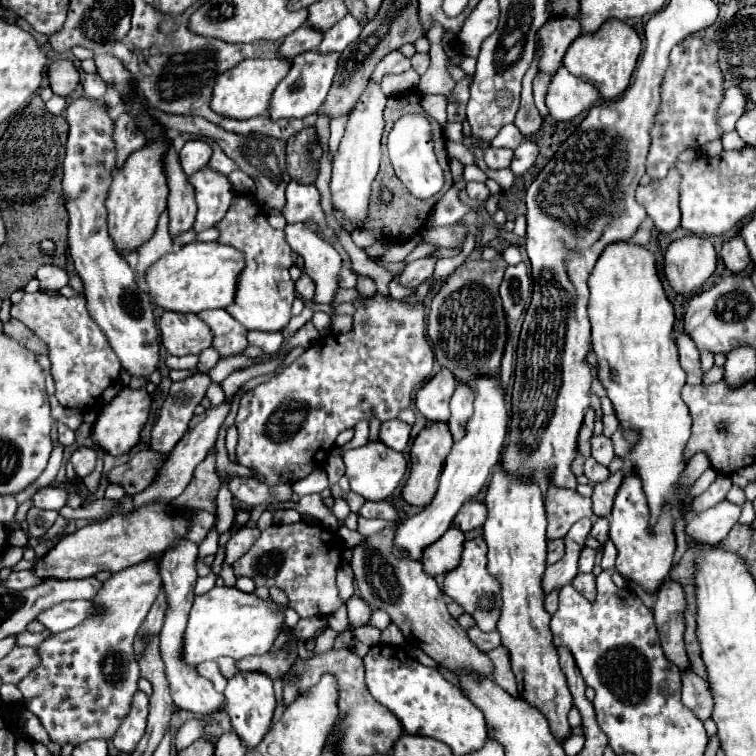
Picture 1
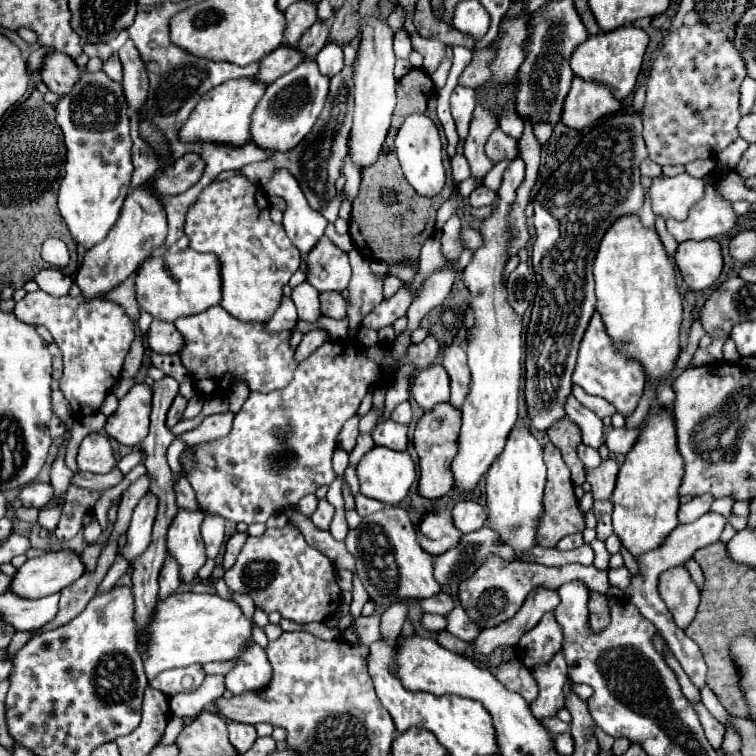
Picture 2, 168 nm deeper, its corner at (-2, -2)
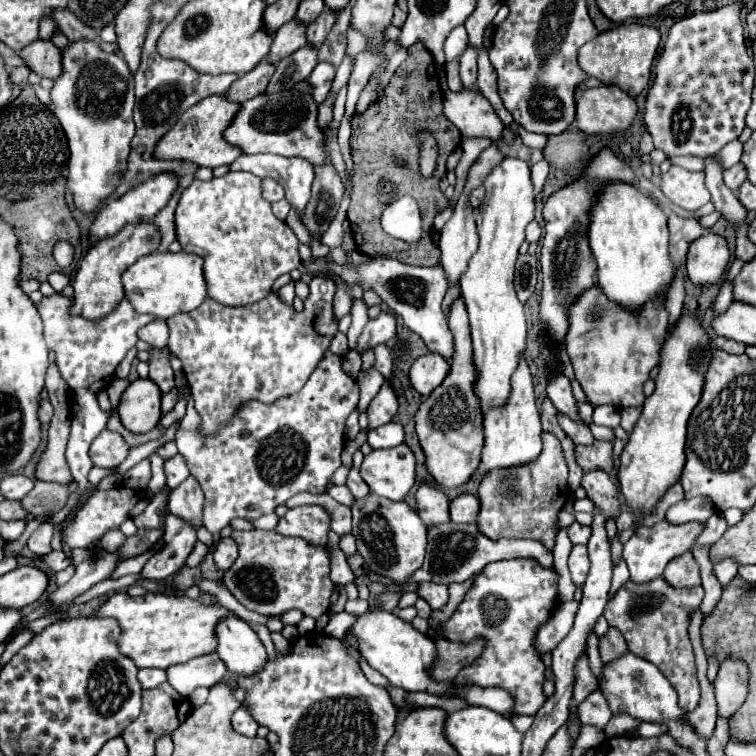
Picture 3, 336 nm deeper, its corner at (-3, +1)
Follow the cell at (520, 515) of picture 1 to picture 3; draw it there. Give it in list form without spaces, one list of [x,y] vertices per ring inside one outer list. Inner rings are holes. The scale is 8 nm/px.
[[[521,359],[515,375],[511,377],[511,397],[505,407],[493,409],[485,417],[485,447],[481,455],[481,463],[485,471],[493,469],[513,469],[531,463],[533,459],[539,457],[539,451],[543,449],[541,443],[541,421],[539,421],[539,409],[535,405],[535,395],[533,395],[533,383],[531,383],[531,373]]]

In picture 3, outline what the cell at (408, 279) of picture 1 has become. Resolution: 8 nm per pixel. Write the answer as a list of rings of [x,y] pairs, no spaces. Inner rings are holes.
[[[383,311],[379,317],[371,319],[365,325],[365,329],[363,329],[361,337],[359,337],[359,343],[357,343],[357,351],[361,353],[365,349],[373,349],[375,345],[389,341],[395,335],[395,327],[397,327],[395,315],[389,313],[389,311],[387,313]]]

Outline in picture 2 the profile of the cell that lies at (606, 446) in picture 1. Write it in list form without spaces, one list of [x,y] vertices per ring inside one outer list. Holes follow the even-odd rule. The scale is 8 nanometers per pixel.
[[[568,396],[566,404],[564,404],[564,412],[566,416],[580,426],[582,430],[582,442],[586,446],[598,448],[602,444],[602,432],[604,432],[604,424],[602,420],[588,408],[584,408],[574,396]]]

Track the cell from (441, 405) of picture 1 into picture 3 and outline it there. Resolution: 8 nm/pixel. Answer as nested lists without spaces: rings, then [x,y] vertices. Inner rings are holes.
[[[429,353],[419,357],[413,365],[411,365],[411,385],[413,389],[421,395],[421,397],[429,397],[431,391],[435,387],[441,385],[441,381],[447,377],[449,373],[449,363],[437,355],[437,353]]]

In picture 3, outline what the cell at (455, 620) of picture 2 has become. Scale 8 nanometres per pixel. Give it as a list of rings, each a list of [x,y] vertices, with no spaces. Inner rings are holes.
[[[421,583],[419,595],[431,605],[431,609],[441,609],[449,601],[449,593],[445,585],[435,585],[435,583]]]

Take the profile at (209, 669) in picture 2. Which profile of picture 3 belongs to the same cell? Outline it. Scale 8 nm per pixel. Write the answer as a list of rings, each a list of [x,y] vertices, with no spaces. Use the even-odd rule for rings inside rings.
[[[217,653],[197,657],[193,661],[167,669],[169,685],[183,697],[189,697],[197,687],[213,687],[223,679],[225,673],[225,663],[219,659]]]

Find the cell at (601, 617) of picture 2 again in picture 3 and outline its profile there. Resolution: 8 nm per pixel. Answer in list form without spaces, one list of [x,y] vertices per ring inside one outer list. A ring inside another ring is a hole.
[[[609,627],[607,635],[599,639],[599,653],[601,653],[603,663],[617,659],[617,657],[623,655],[625,651],[627,651],[627,643],[625,643],[623,635],[621,635],[615,627]]]

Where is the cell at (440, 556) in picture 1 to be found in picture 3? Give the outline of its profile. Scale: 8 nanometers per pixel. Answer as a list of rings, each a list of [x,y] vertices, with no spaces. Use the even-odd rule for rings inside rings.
[[[423,483],[417,489],[415,497],[417,497],[417,513],[427,529],[451,521],[449,519],[449,499],[445,497],[441,489]]]

